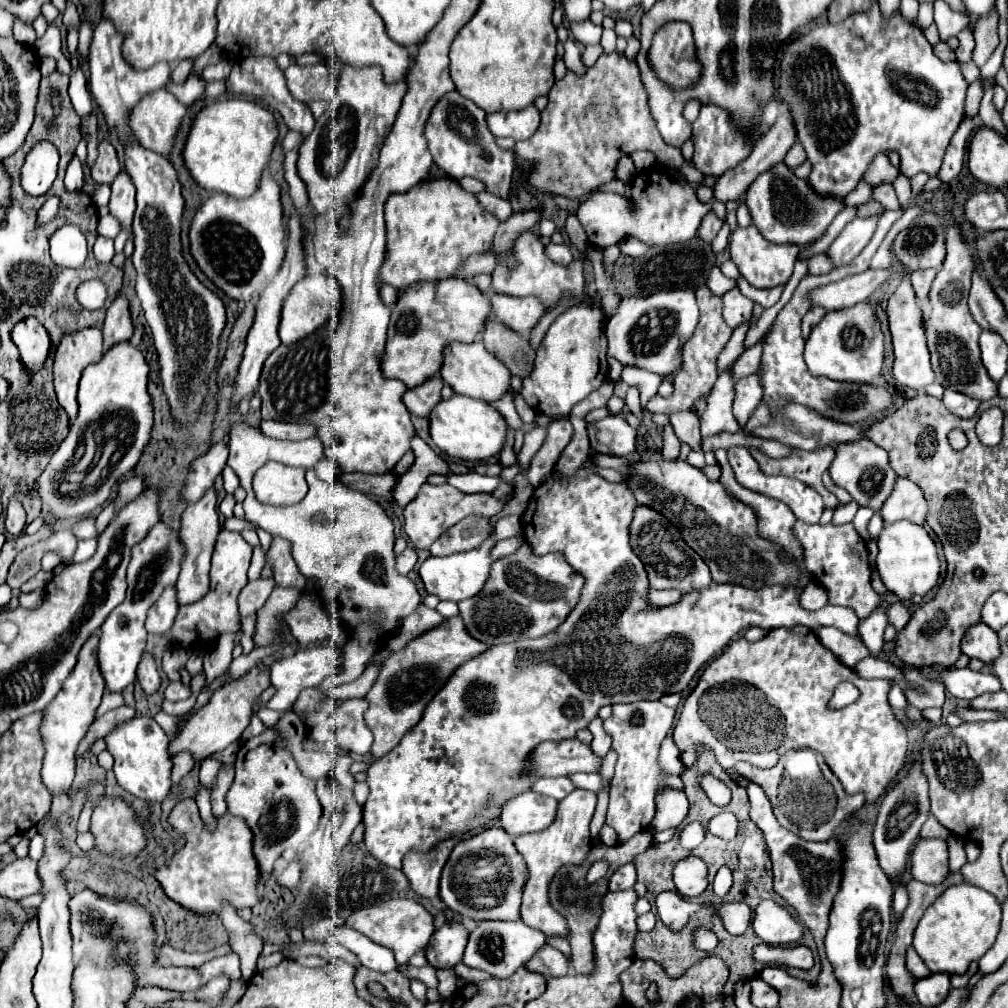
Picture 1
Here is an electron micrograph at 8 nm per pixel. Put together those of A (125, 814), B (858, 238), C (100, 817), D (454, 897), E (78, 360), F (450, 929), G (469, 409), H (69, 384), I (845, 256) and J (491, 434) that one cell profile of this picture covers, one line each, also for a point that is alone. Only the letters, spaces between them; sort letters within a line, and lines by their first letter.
A C
B I
D
E H
F
G J

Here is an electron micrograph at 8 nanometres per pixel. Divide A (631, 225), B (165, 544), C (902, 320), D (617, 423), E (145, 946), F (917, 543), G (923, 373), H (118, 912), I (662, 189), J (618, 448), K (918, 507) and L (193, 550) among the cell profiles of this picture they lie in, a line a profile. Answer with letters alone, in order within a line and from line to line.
A I
B
C G
D J
E H
F
K
L

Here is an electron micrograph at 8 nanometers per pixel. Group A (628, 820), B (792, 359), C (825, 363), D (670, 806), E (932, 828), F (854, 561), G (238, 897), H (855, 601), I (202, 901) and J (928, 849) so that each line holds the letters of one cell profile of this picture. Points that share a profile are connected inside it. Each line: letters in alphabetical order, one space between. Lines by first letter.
A
B
C
D
E
F H
G I
J

